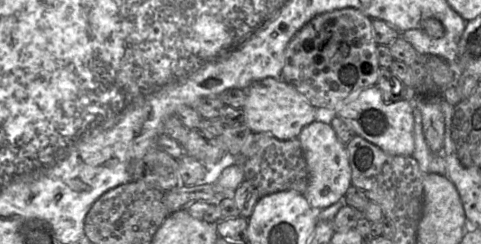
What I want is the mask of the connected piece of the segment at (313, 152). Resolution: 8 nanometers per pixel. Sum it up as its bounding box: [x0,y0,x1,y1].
[297,121,351,209]

